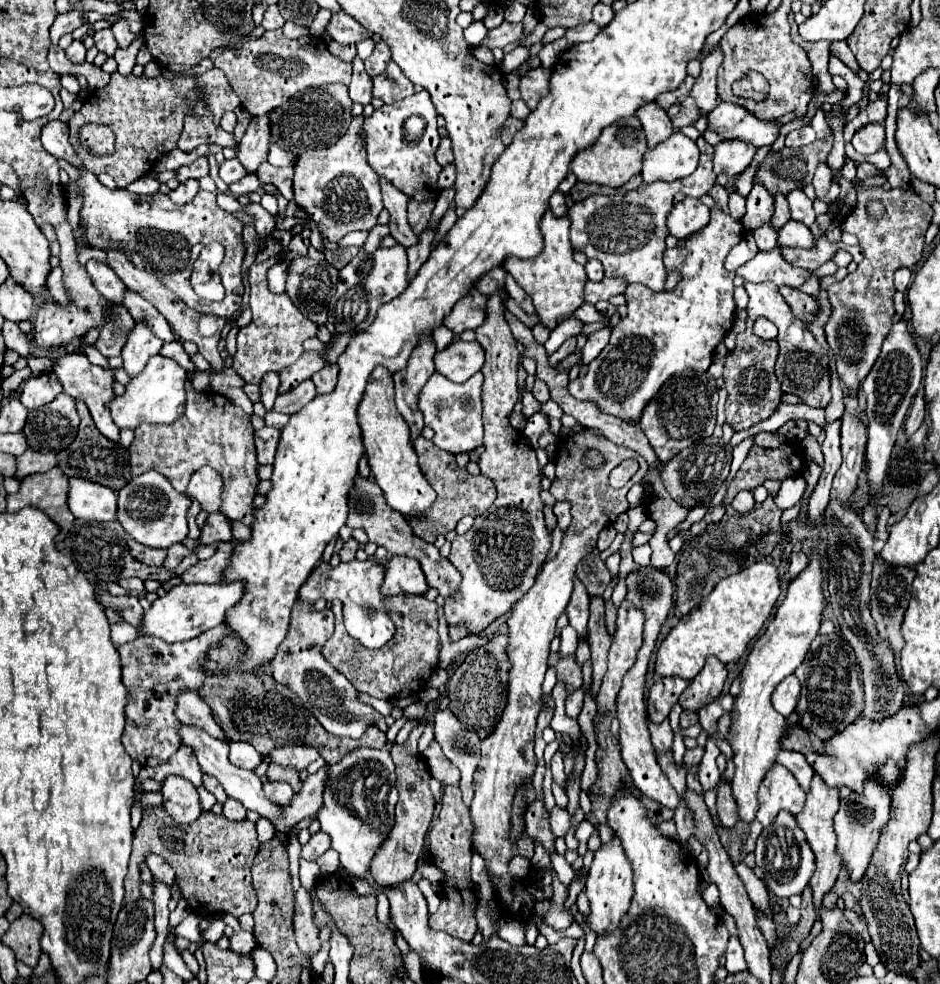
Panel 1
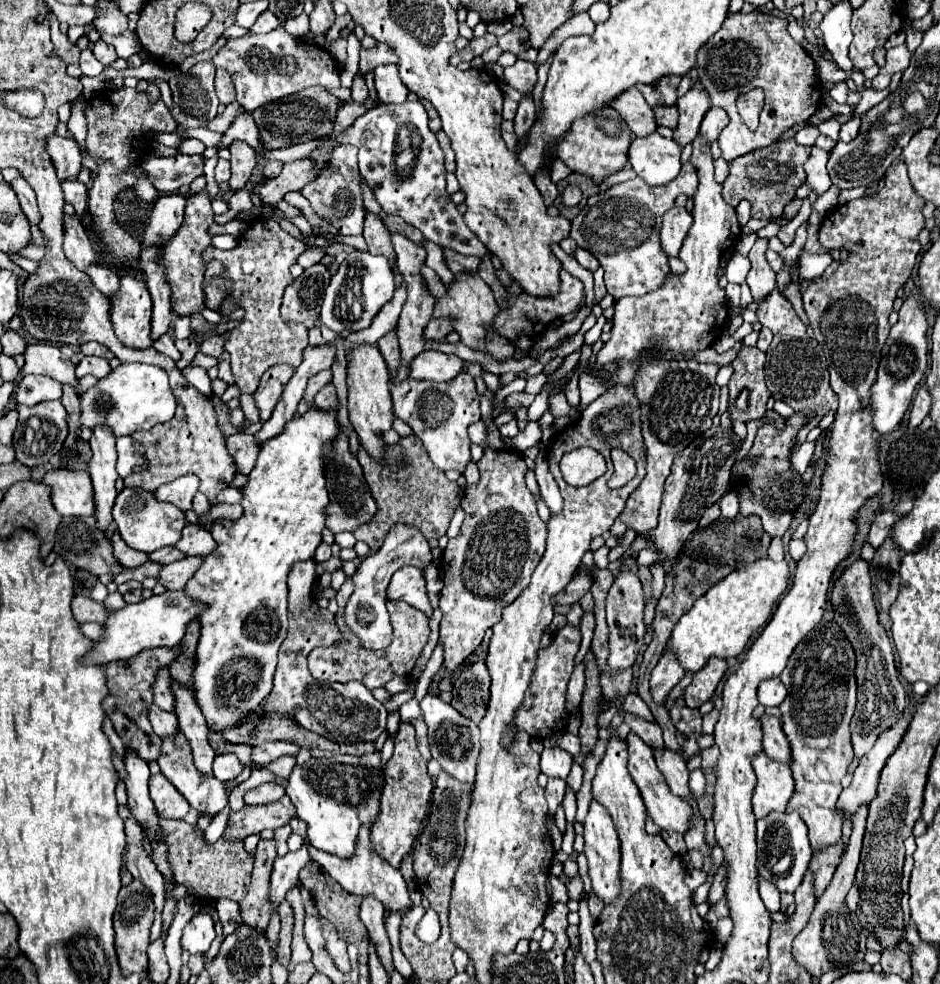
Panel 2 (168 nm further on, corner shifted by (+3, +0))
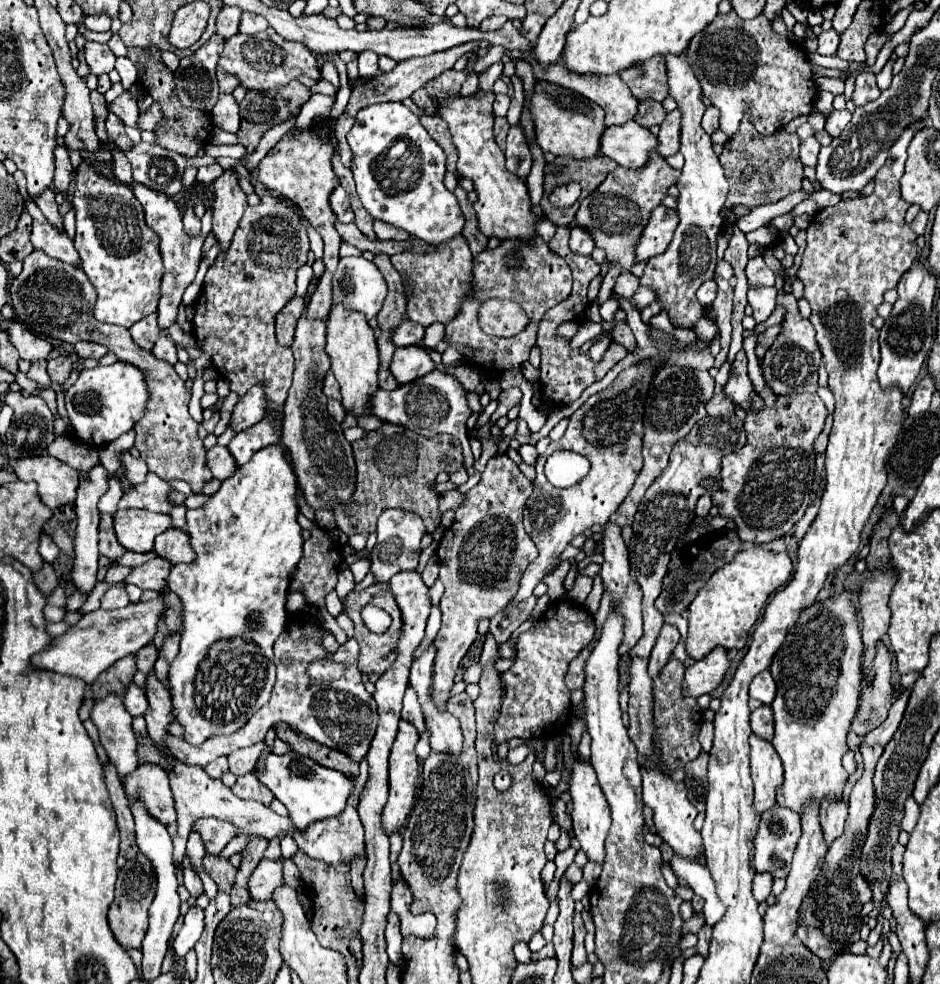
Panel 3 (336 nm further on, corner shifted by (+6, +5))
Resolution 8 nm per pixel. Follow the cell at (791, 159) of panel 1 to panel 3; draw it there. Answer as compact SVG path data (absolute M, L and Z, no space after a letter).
M745 117L741 121L739 133L723 145L723 153L719 161L725 169L725 177L731 185L725 207L731 209L735 205L743 205L747 209L759 207L763 203L775 203L789 193L801 189L803 181L803 165L799 161L799 137L797 133L775 131L771 137L761 137L755 127Z

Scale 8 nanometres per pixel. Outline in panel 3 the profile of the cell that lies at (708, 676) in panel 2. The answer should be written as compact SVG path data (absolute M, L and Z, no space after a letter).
M723 647L713 649L707 657L687 667L683 679L683 695L697 699L705 693L711 693L723 681L727 669L729 669L727 651Z

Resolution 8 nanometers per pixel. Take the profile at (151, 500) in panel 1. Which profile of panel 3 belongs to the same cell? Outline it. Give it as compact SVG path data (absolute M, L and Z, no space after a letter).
M125 509L117 511L113 517L117 541L133 553L153 551L153 541L171 525L171 517L143 511L143 509Z

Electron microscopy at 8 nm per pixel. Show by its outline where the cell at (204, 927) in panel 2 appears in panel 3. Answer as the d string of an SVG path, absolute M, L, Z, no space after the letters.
M193 905L189 909L189 913L185 915L185 921L183 921L179 935L173 941L177 957L185 957L185 953L189 949L193 949L193 945L199 941L201 933L203 933L203 909Z

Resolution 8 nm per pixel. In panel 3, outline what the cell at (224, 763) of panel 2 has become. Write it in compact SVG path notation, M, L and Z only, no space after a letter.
M219 757L217 761L213 761L213 763L209 763L209 765L205 767L205 773L207 773L209 777L213 777L213 779L219 779L227 769L229 769L227 757Z

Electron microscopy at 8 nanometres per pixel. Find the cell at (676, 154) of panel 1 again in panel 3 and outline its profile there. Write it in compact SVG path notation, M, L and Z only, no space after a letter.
M627 121L627 125L607 127L599 141L599 149L617 165L639 169L647 163L649 153L657 149L657 137L635 121Z

